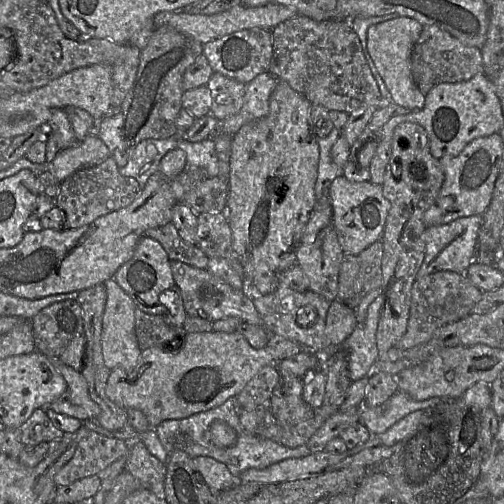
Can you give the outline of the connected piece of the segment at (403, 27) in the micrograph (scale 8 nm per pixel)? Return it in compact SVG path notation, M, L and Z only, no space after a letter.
M397 16L369 26L367 30L367 51L381 76L394 103L409 110L420 110L425 103L425 95L414 82L411 72L411 52L423 26L409 17Z

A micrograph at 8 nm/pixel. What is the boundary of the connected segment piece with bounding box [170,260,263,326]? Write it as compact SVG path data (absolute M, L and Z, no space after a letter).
M172 260L170 266L176 287L183 298L184 307L189 316L201 317L211 322L236 317L243 323L263 326L262 318L246 285L245 289L234 289L208 269L195 268L177 260Z

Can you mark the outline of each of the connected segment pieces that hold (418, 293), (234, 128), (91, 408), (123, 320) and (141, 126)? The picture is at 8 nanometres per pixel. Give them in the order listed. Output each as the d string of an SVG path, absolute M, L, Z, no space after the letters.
M445 270L416 279L411 294L407 329L396 345L399 349L409 349L428 342L440 327L471 315L483 291L474 285L465 273Z
M263 72L246 85L243 106L240 111L219 121L218 132L234 136L248 122L268 114L269 99L278 79L270 72Z
M49 358L56 370L64 377L70 392L71 402L90 413L90 419L96 419L100 407L91 399L86 379L80 371L64 364L59 358Z
M114 279L103 283L107 292L107 301L102 323L102 352L105 365L113 370L115 368L134 368L142 354L135 333L135 309L133 299L118 285Z
M164 25L152 34L142 50L135 82L119 107L124 117L122 143L112 153L118 168L127 165L128 150L146 139L166 139L178 134L176 118L182 109L183 77L203 53L204 44Z

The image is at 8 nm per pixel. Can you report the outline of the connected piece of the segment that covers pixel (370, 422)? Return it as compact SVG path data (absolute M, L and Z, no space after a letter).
M397 391L387 401L385 401L384 403L382 403L381 405L379 405L377 407L370 407L368 405L363 404L360 407L359 422L364 424L372 435L381 434L381 433L386 432L390 427L392 427L395 423L397 423L399 420L401 420L403 417L407 416L408 414L410 414L414 411L417 411L417 410L421 410L421 409L434 408L437 404L439 404L443 400L455 400L455 399L433 397L433 398L430 398L427 400L415 400L415 399L411 398L408 394L406 394L402 391Z

